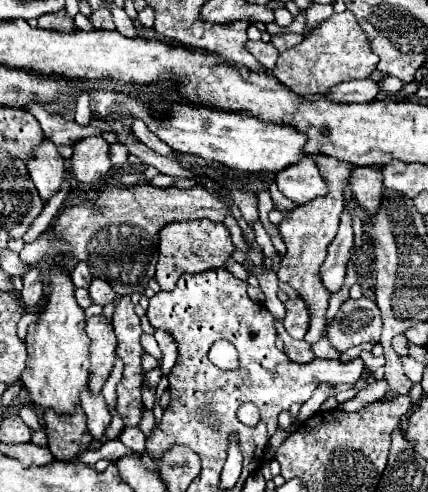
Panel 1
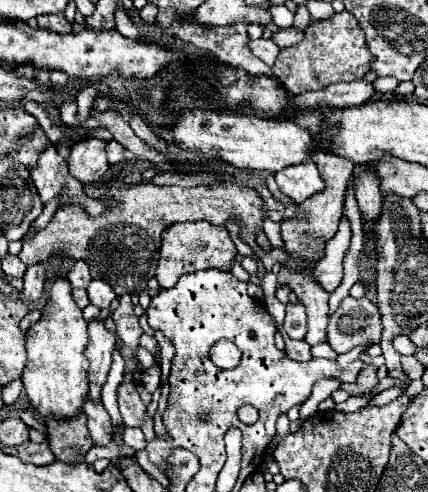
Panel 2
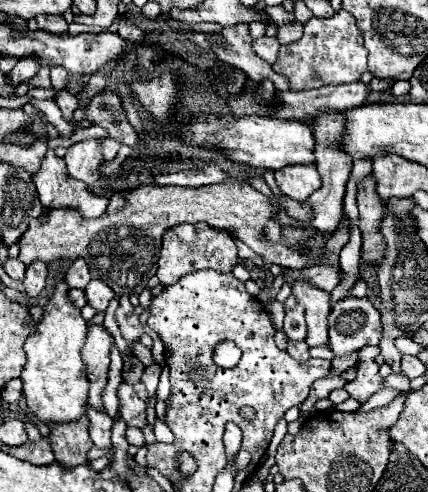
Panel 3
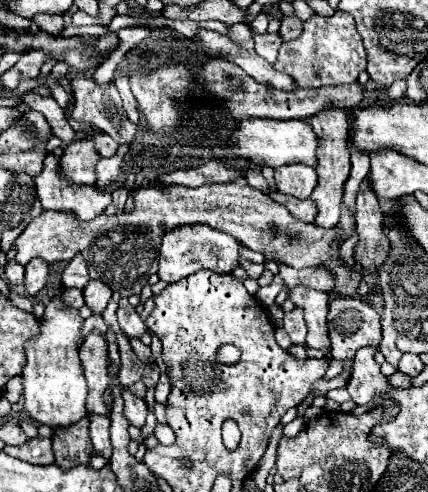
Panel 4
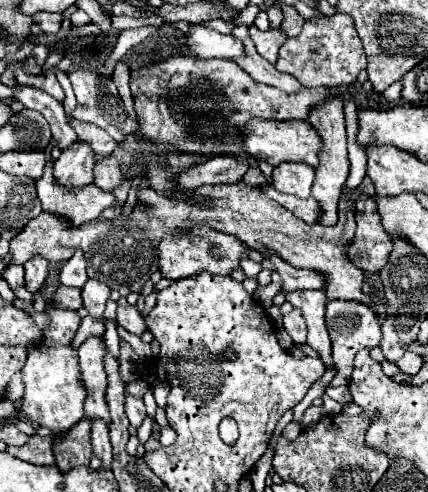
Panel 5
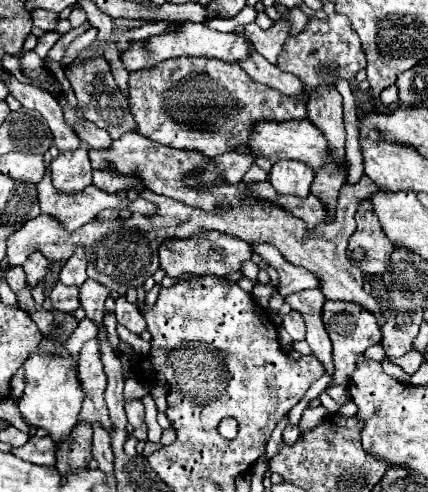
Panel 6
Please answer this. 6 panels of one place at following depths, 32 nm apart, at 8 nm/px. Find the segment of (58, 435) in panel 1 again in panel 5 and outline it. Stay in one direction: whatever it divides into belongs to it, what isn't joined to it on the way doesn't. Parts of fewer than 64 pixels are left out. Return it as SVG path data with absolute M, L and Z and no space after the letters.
M80 420L64 436L54 440L54 456L60 472L70 472L76 466L90 464L92 460L92 442L90 442L90 422Z

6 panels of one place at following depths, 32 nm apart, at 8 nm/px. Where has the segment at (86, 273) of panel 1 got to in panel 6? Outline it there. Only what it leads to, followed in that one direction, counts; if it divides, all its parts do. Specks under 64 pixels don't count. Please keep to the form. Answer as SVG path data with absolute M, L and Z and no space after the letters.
M76 248L76 252L66 260L66 264L60 270L60 282L66 286L80 286L86 282L86 258L84 250Z

